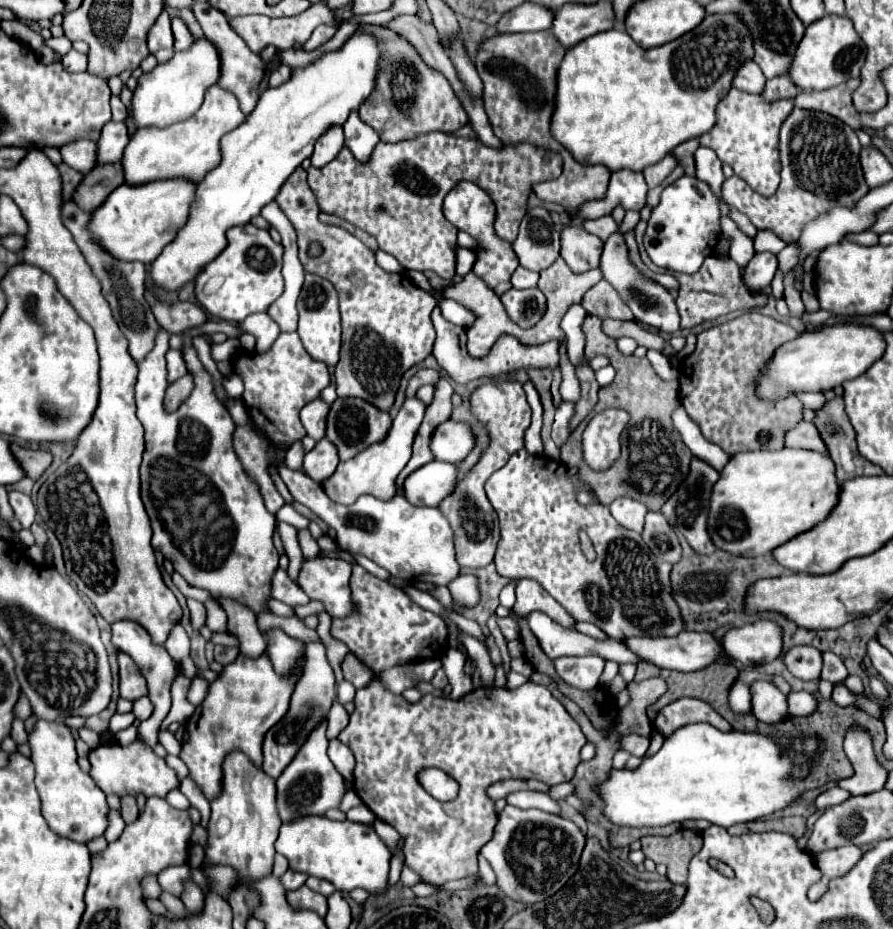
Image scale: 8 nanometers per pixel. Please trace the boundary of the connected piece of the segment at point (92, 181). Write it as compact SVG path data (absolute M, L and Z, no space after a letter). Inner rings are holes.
M120 162L116 164L102 164L96 166L88 176L82 178L82 182L76 186L72 200L76 202L76 206L80 206L80 210L84 212L92 212L96 210L106 196L118 188L124 182L122 176L122 166Z

